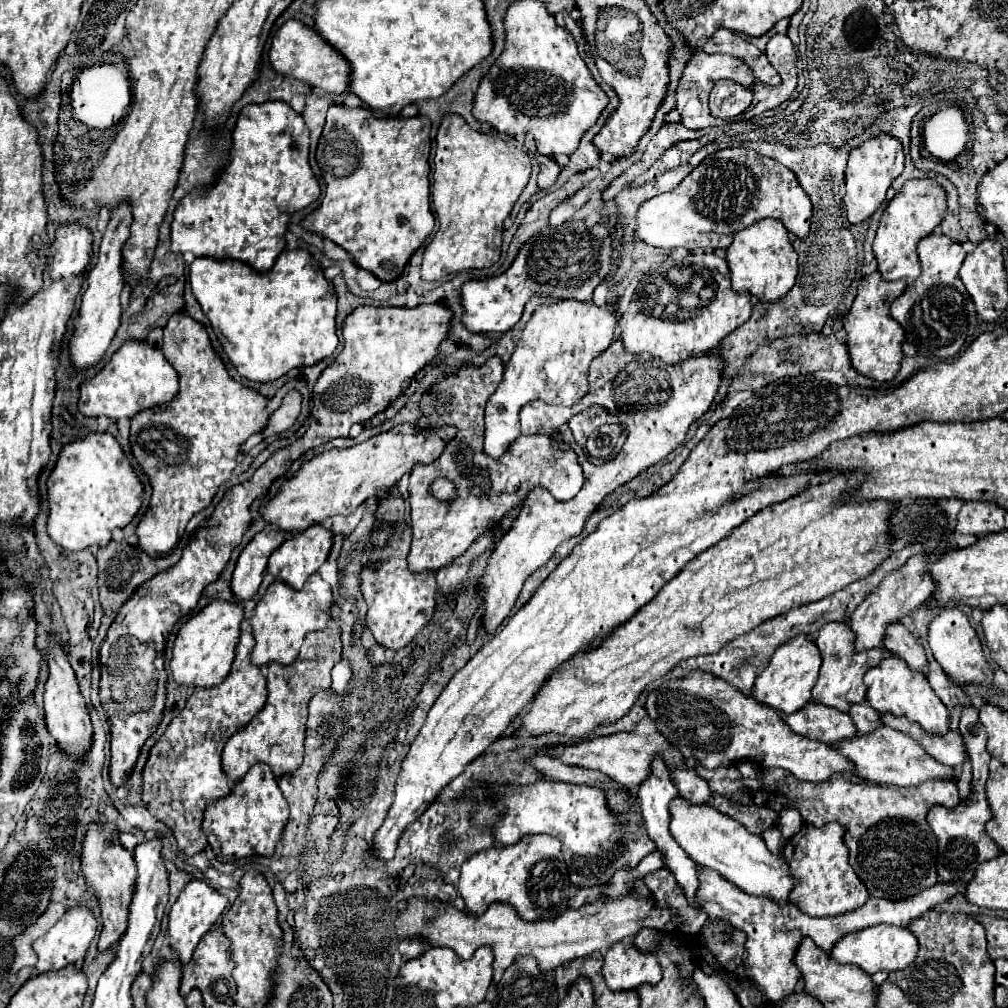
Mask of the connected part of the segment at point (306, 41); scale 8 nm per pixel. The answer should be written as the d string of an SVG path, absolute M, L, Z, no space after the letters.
M288 20L272 38L272 48L270 48L270 62L272 68L280 74L304 80L308 84L312 84L314 88L322 88L330 94L344 94L348 92L348 84L350 84L350 66L348 62L342 58L342 54L338 54L338 50L330 50L330 46L326 46L326 42L322 42L322 38L318 38L316 30L308 30L306 24L302 24L300 20Z

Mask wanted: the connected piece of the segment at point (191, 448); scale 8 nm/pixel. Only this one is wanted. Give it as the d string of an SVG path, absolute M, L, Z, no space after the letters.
M174 314L168 320L168 324L164 328L162 352L180 376L180 392L174 398L174 402L170 402L168 406L144 410L132 418L132 438L134 438L132 454L138 460L138 464L142 466L142 470L148 474L150 484L154 488L150 508L144 514L142 522L138 524L136 534L140 540L140 548L146 554L150 554L152 558L170 554L176 548L176 544L180 542L188 520L194 514L202 512L212 502L218 488L226 480L236 476L236 468L238 468L236 456L240 454L240 446L252 434L266 428L270 414L274 410L278 410L284 394L288 392L286 388L282 388L282 390L278 390L278 394L274 398L264 398L260 392L236 382L226 372L222 358L212 348L206 328L186 314Z

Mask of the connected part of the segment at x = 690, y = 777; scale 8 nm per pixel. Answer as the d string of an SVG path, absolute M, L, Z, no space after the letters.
M672 770L672 776L674 776L674 784L678 786L680 794L688 800L688 802L694 802L696 806L698 804L706 804L708 798L710 798L710 788L708 788L708 782L702 780L694 770Z

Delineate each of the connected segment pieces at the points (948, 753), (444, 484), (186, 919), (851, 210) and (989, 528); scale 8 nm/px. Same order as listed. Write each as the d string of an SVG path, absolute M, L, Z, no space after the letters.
M886 714L882 718L882 722L894 730L900 730L908 736L912 736L918 744L924 746L924 750L938 762L948 764L948 766L962 766L962 762L966 760L966 746L962 740L962 734L956 730L948 730L944 736L942 734L930 734L926 730L922 730L922 726L918 726L916 722L908 720L908 718L896 718L892 714Z
M438 478L432 482L430 486L430 492L434 498L442 500L442 502L450 502L456 498L456 490L454 490L454 484L448 482L448 478Z
M192 880L186 884L186 888L182 890L182 894L178 896L178 900L174 902L174 906L170 908L170 914L168 914L168 918L170 918L170 922L168 922L170 948L178 952L182 964L188 964L192 960L192 952L194 952L196 944L212 928L212 924L220 918L226 904L228 904L228 898L218 894L214 888L210 888L202 880Z
M880 134L872 140L866 140L858 148L850 152L846 166L846 194L844 194L844 210L852 224L858 224L870 218L878 206L886 200L886 190L904 170L904 152L898 138L890 134Z
M964 502L962 510L958 512L956 528L962 534L972 534L972 536L1002 532L1004 514L1006 510L992 502Z

